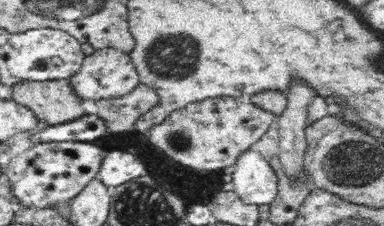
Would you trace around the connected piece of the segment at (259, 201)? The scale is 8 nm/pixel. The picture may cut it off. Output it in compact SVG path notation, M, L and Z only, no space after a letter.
M252 150L238 156L232 182L244 204L271 205L278 195L278 176L268 158Z

